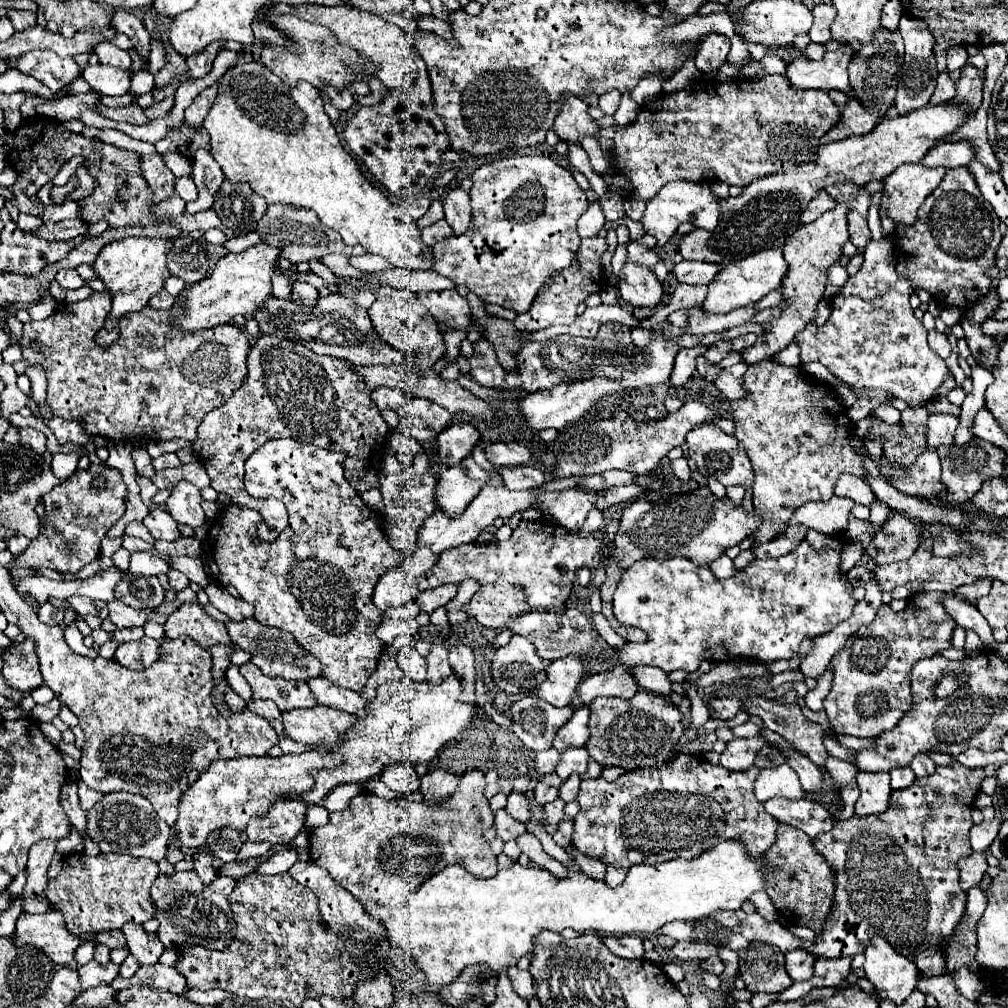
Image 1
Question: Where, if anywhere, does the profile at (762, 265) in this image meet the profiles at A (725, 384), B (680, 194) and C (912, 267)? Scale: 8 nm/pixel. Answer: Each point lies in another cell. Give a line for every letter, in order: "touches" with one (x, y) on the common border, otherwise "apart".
A: apart
B: apart
C: apart

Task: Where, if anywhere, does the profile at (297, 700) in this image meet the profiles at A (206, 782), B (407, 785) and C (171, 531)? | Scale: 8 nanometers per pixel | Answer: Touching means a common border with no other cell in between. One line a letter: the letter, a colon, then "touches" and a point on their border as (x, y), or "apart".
A: apart
B: apart
C: apart

